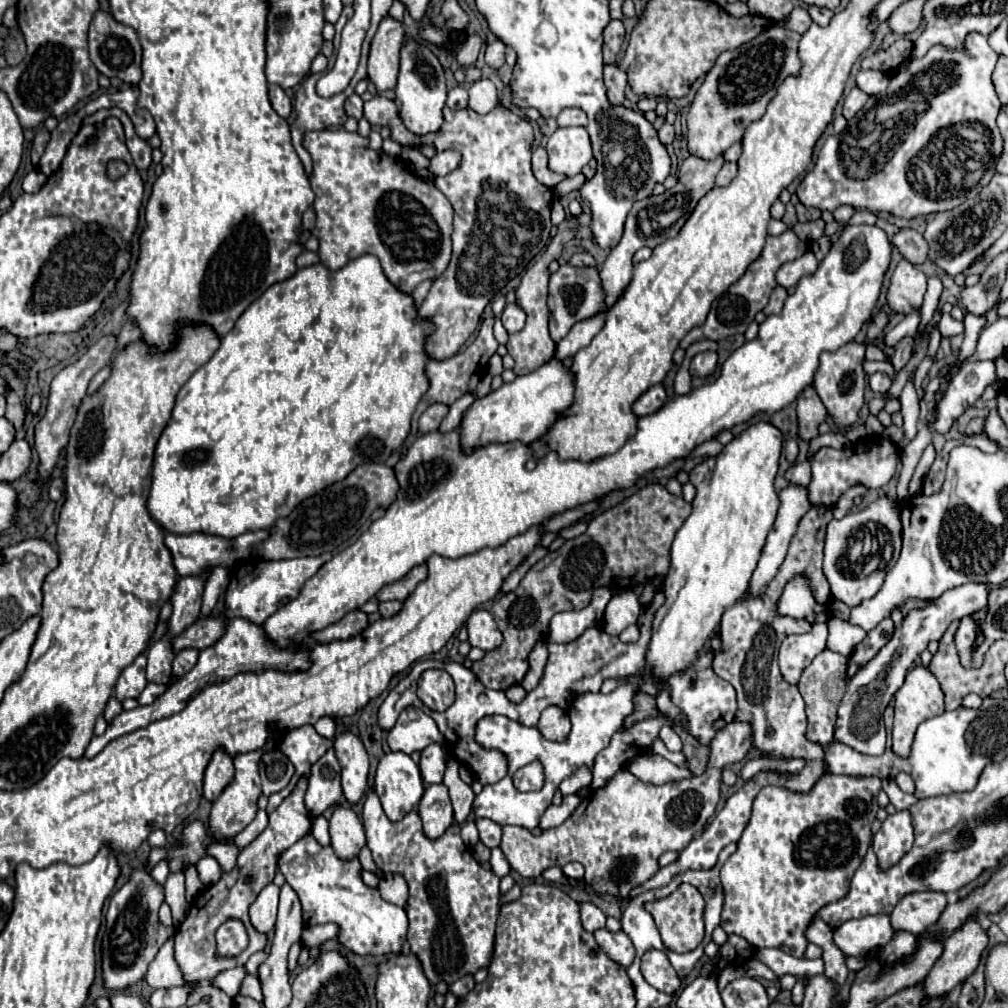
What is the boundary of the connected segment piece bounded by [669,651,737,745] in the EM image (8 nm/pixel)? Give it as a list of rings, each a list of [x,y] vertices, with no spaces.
[[[705,651],[695,661],[695,665],[691,669],[687,669],[683,673],[675,673],[673,677],[669,677],[671,699],[687,715],[687,725],[679,723],[677,719],[673,719],[673,723],[675,723],[675,727],[683,727],[687,733],[691,733],[693,737],[697,737],[699,743],[703,743],[703,745],[707,745],[719,729],[723,729],[727,723],[731,723],[733,717],[735,717],[735,711],[737,711],[737,701],[735,701],[733,685],[727,683],[727,681],[723,681],[721,677],[717,677],[713,673],[711,659],[713,659],[713,653]]]

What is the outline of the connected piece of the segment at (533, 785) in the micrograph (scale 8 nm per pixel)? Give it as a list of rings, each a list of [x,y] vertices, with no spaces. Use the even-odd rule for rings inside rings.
[[[533,761],[521,767],[514,774],[513,783],[519,791],[539,791],[541,789],[541,763]]]

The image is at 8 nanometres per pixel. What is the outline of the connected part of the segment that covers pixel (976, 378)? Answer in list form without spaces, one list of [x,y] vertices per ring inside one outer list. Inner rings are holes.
[[[993,361],[965,363],[947,383],[941,399],[935,405],[935,419],[931,421],[931,431],[949,433],[953,421],[965,413],[981,397],[985,387],[995,381]]]

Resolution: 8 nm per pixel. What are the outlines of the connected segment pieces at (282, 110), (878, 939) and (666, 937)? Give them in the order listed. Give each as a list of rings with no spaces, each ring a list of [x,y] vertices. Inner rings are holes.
[[[269,85],[269,99],[271,99],[271,105],[273,109],[283,117],[287,119],[291,115],[291,99],[285,95],[285,91],[277,85]]]
[[[887,915],[849,919],[833,931],[835,945],[845,955],[857,955],[857,957],[863,957],[875,947],[887,945],[891,937],[893,937],[893,929]]]
[[[681,884],[667,899],[647,903],[647,909],[659,927],[665,947],[677,953],[685,953],[695,949],[703,941],[703,929],[705,929],[703,927],[703,907],[705,907],[703,897],[699,895],[699,891],[695,887],[686,886]]]

